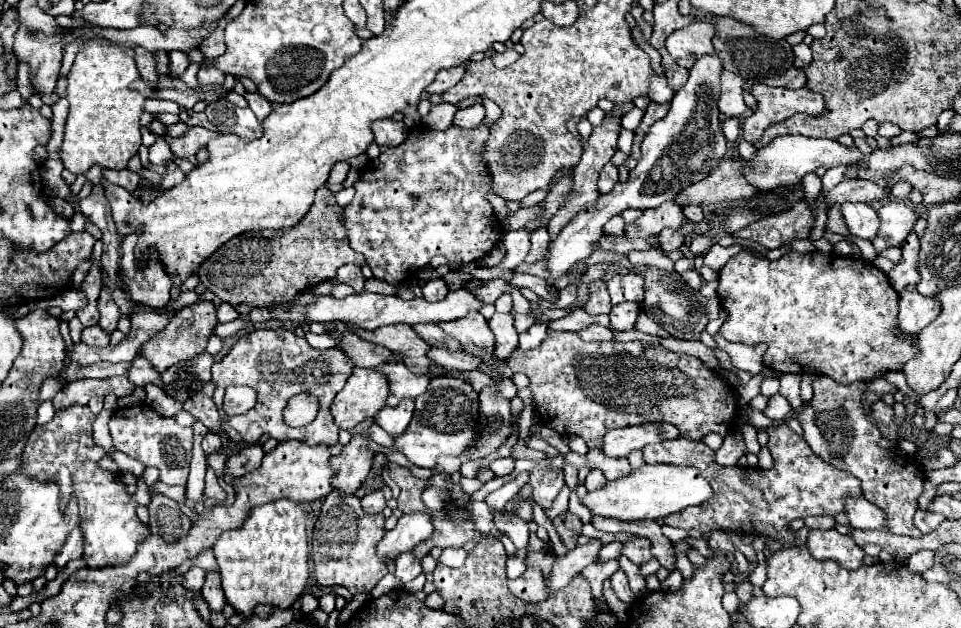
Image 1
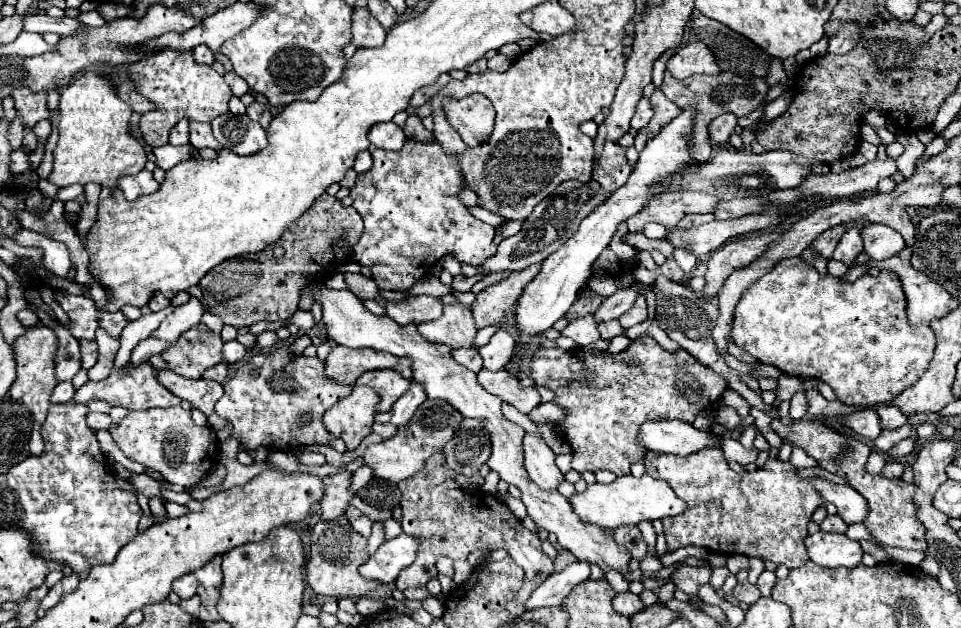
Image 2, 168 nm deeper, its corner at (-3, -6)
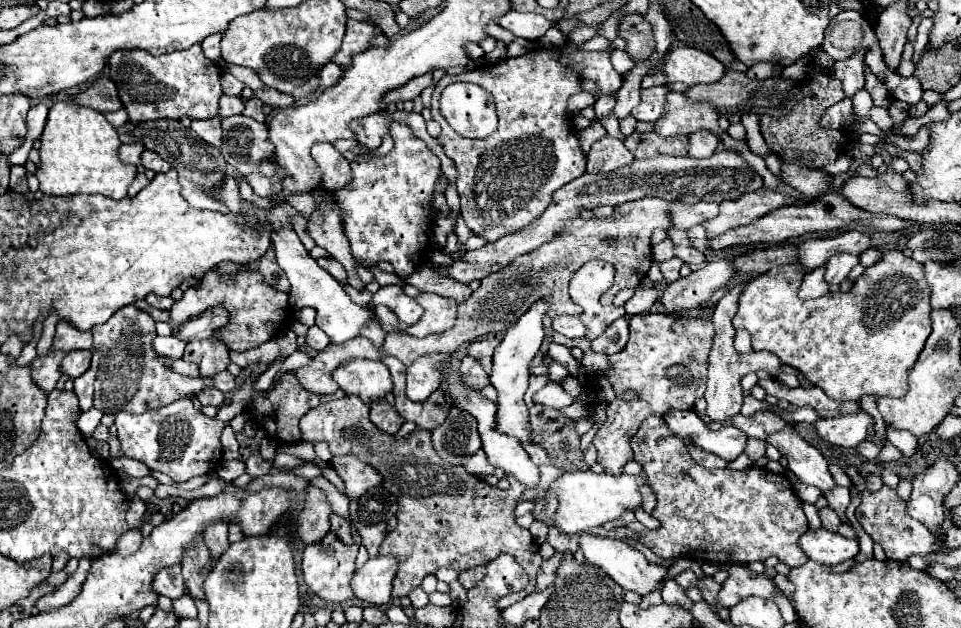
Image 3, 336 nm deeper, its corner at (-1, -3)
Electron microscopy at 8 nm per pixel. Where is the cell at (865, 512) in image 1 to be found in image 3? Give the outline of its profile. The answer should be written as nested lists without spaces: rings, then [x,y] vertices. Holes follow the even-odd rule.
[[[786,426],[782,432],[770,434],[766,442],[776,446],[788,458],[788,468],[796,474],[800,482],[820,488],[822,494],[836,486],[832,474],[828,472],[828,460],[814,446],[810,446],[794,428]]]

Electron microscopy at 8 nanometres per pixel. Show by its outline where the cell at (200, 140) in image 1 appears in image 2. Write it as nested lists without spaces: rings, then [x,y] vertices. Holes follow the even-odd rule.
[[[190,143],[188,145],[182,145],[182,147],[174,147],[174,145],[162,145],[162,147],[154,147],[152,153],[156,157],[156,167],[168,171],[172,169],[174,165],[178,165],[180,161],[186,161],[190,157]]]

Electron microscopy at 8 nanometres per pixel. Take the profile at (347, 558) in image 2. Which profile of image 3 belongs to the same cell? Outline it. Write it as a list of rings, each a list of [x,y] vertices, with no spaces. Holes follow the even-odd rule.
[[[328,532],[320,542],[308,544],[304,548],[304,556],[302,556],[302,574],[304,574],[304,582],[310,586],[310,590],[328,600],[328,602],[344,602],[344,600],[352,600],[354,592],[350,588],[350,576],[356,570],[356,554],[358,554],[358,546],[356,544],[344,544],[338,540],[338,536],[334,532]]]

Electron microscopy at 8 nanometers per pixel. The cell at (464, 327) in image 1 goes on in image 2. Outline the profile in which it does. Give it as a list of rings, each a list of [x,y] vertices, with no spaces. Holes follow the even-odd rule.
[[[460,303],[444,305],[444,315],[436,321],[420,323],[418,331],[430,341],[446,343],[454,349],[470,347],[476,337],[476,325],[474,325],[472,311]]]

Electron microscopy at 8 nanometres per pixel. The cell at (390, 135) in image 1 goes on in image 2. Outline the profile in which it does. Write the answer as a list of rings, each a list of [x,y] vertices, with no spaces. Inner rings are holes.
[[[388,121],[388,123],[378,123],[376,127],[372,127],[372,129],[368,131],[368,139],[370,139],[370,143],[376,145],[378,149],[398,151],[398,149],[404,145],[406,135],[404,135],[404,131],[402,131],[396,123]]]

